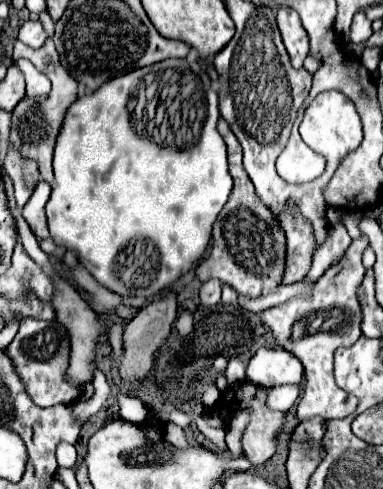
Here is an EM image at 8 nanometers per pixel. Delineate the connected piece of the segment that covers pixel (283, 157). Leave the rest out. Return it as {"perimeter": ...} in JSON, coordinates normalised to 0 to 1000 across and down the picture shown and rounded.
{"perimeter":[[[789,237],[773,241],[752,294],[721,327],[721,348],[747,372],[804,372],[825,364],[825,356],[846,352],[846,323],[820,315],[783,282],[783,245]]]}

